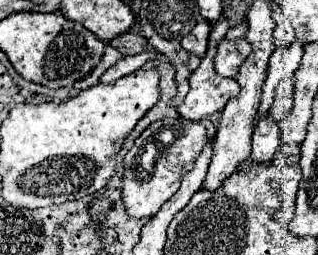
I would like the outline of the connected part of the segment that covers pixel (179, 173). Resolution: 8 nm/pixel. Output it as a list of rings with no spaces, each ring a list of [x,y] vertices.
[[[183,117],[163,119],[149,125],[135,141],[133,149],[125,155],[123,171],[123,203],[131,217],[153,217],[161,205],[179,189],[179,183],[201,155],[205,143],[209,143],[207,131],[201,123],[187,121]]]

